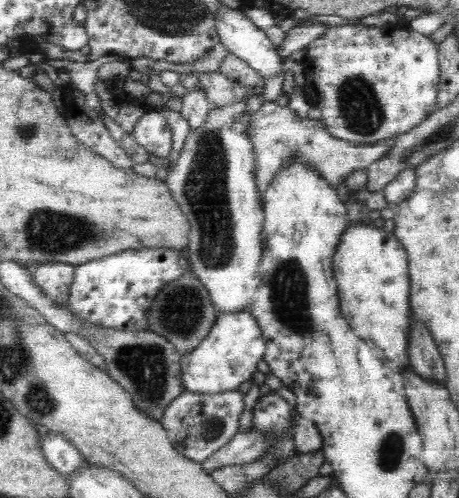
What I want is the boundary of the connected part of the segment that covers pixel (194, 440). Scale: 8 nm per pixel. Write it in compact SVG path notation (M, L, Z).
M237 389L214 396L196 395L183 390L168 404L159 422L166 429L170 442L178 454L201 463L236 434L242 410L243 395Z

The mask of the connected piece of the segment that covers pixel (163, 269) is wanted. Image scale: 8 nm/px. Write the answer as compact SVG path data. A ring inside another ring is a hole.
M146 247L102 257L76 265L69 291L69 311L90 325L105 328L146 332L147 312L165 284L178 280L187 271L188 259L183 251L172 248Z

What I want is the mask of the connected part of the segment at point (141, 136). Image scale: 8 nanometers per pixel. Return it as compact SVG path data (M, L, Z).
M145 102L146 111L130 128L130 136L147 150L158 158L168 158L170 151L173 149L172 131L167 123L166 117L161 111L153 110Z

